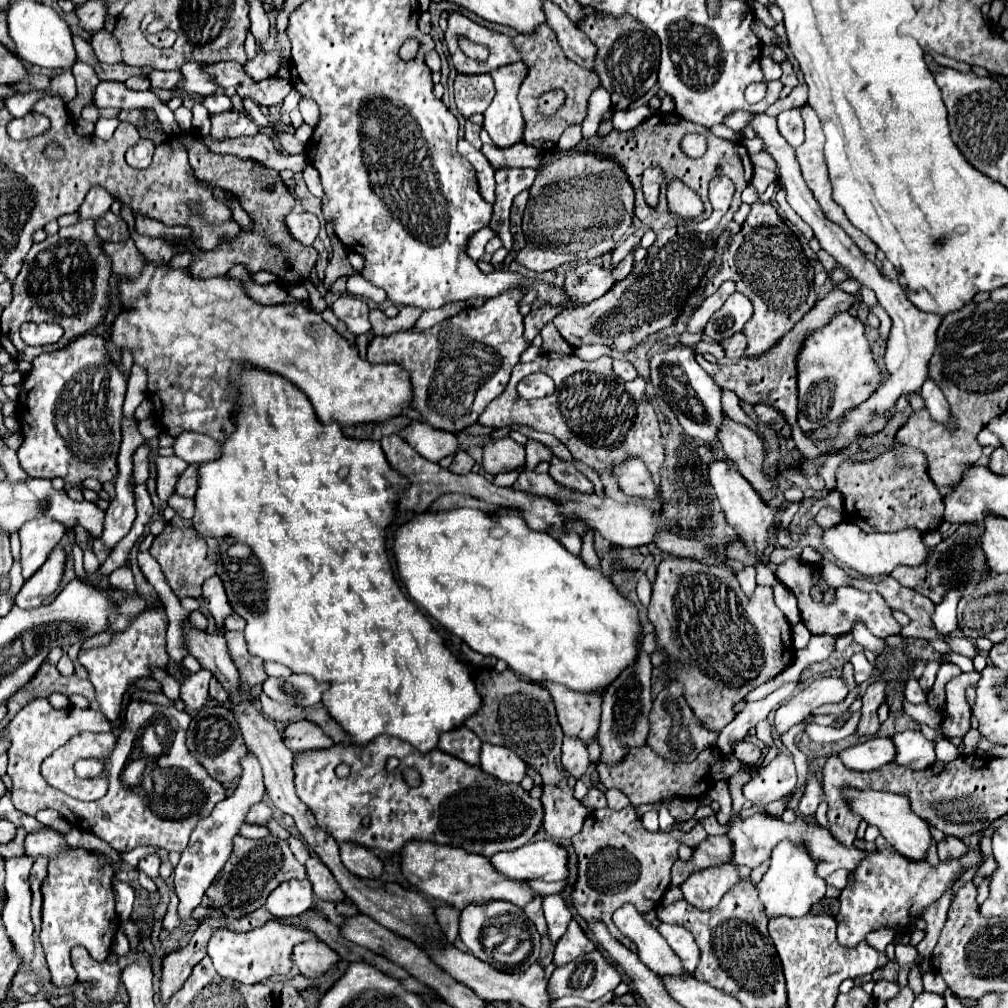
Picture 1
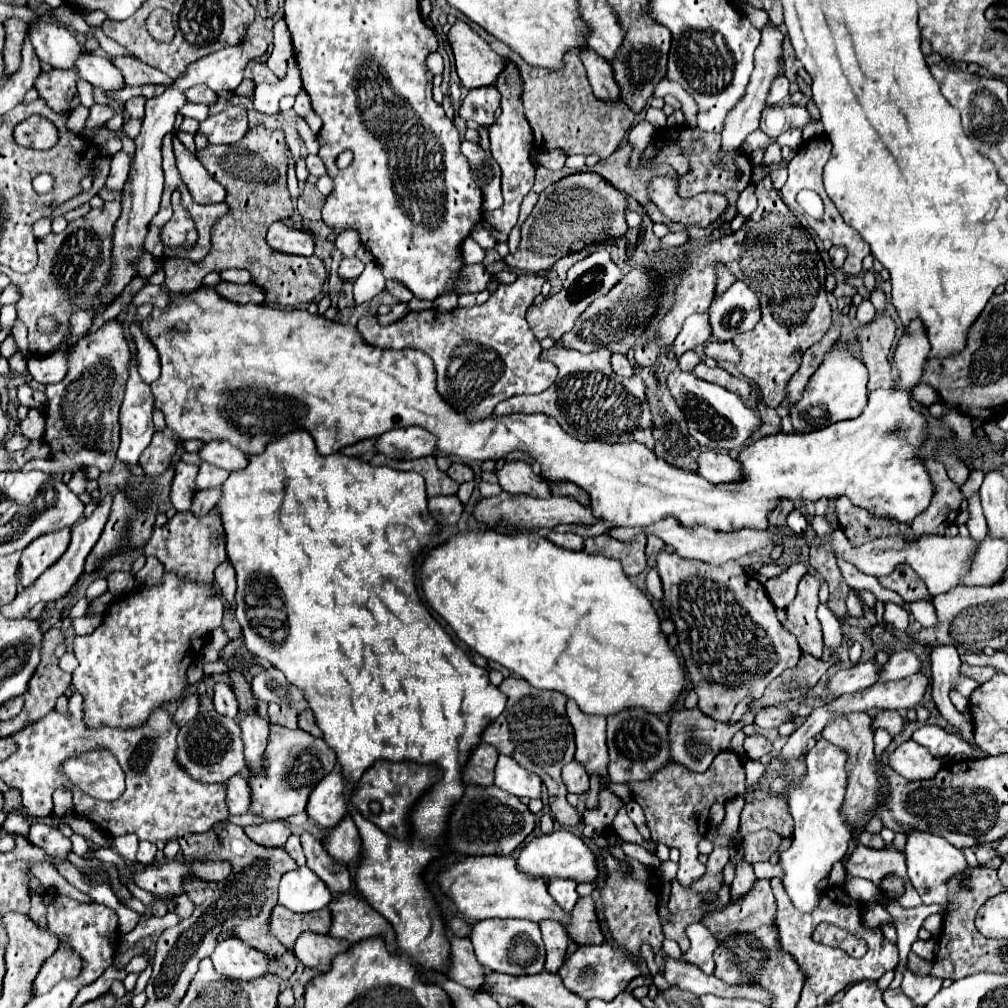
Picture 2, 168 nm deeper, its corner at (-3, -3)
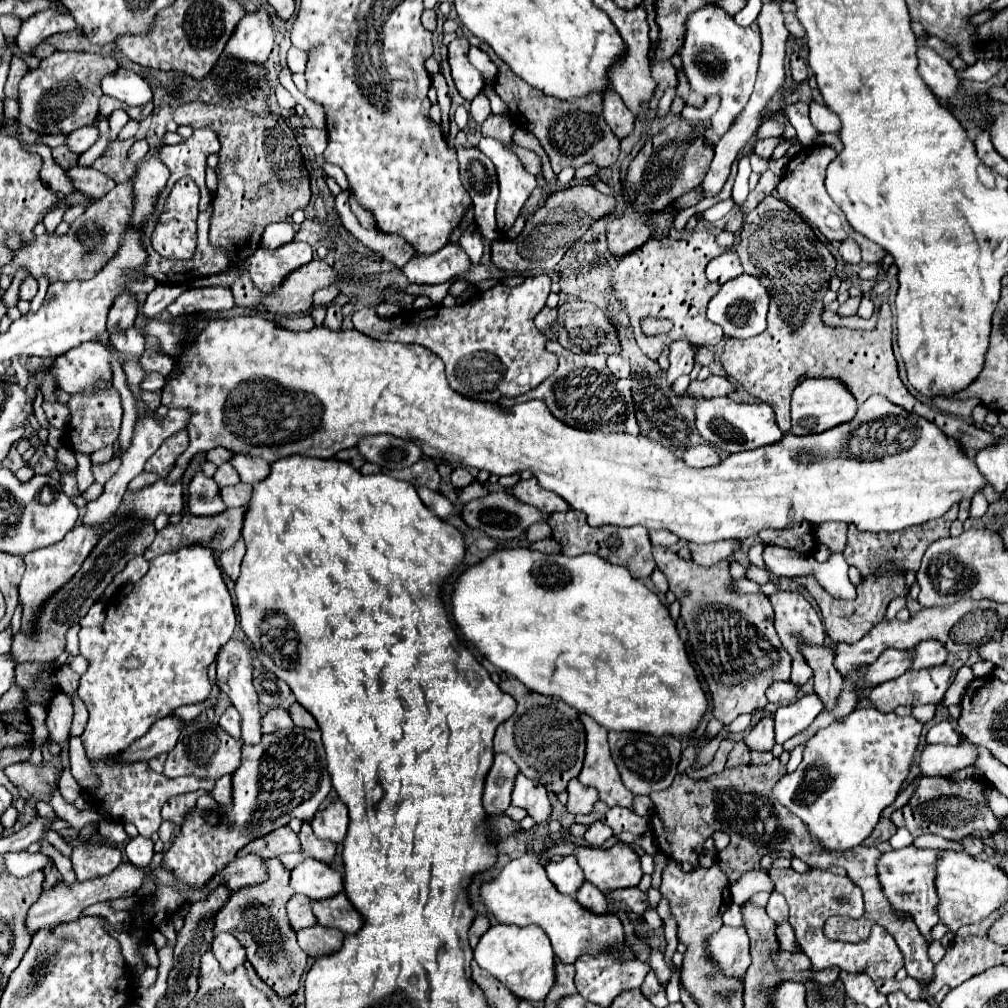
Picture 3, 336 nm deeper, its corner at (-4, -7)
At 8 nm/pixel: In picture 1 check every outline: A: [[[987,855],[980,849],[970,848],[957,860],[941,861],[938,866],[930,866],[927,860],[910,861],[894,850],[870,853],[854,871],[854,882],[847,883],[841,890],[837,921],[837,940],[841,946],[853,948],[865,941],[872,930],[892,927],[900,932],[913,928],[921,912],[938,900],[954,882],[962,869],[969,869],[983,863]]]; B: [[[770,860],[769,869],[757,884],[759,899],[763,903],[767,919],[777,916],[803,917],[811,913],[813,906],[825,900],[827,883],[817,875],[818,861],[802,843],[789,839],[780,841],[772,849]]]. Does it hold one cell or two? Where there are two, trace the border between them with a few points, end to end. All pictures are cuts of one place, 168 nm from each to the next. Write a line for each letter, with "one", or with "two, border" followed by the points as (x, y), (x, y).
A: one
B: one

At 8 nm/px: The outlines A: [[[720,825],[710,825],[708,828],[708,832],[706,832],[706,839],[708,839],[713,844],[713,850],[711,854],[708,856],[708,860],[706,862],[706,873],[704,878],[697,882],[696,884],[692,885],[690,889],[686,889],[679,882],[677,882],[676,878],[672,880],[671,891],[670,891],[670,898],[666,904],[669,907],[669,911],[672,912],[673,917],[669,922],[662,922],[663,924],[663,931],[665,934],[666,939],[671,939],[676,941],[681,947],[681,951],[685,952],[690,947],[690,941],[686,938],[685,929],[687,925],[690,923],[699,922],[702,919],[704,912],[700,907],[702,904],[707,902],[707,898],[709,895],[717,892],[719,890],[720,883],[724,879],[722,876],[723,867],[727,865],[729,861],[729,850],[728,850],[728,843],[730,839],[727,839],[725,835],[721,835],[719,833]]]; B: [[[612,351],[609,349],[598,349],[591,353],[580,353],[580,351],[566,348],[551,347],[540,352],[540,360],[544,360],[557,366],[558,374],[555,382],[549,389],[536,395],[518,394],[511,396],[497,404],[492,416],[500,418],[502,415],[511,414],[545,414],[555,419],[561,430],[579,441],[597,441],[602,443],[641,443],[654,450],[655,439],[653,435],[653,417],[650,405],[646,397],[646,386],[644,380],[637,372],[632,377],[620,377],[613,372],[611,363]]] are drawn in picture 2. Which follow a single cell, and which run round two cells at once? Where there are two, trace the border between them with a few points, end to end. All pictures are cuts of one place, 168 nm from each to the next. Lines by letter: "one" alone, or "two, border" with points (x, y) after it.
A: one
B: one

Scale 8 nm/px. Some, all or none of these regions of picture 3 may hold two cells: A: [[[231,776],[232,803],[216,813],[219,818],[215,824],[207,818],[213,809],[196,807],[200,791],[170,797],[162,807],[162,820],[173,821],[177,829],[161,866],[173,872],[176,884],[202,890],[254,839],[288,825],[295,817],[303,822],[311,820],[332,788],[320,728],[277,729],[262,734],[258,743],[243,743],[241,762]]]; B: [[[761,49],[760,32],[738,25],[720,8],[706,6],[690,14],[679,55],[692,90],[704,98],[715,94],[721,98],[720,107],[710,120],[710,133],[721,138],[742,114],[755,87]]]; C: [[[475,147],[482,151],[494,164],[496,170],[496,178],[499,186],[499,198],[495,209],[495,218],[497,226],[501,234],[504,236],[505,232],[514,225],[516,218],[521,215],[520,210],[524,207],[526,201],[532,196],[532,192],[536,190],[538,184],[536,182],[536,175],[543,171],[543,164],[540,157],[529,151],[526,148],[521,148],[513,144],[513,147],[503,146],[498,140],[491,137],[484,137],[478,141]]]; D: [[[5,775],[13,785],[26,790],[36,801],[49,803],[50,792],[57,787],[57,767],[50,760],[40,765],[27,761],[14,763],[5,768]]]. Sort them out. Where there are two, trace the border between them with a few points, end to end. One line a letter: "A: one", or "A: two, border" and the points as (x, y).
A: two, border (195, 805), (185, 815), (178, 827)
B: one
C: two, border (512, 147), (519, 162), (535, 176)
D: one

